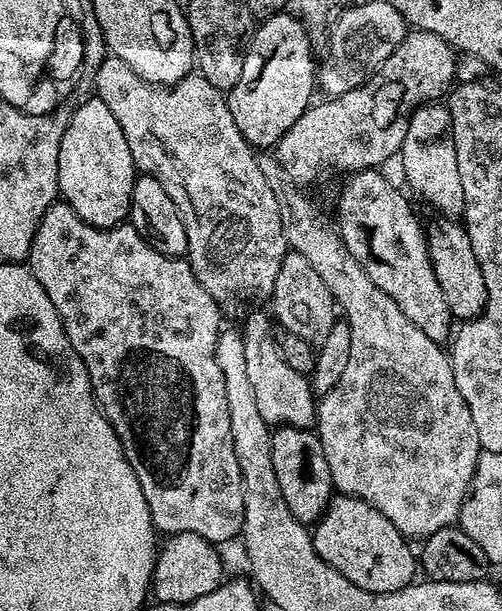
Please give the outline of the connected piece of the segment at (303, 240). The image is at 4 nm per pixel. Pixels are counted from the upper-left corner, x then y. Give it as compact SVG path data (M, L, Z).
M261 154L258 155L257 161L259 162L259 170L263 170L263 178L267 178L271 190L281 204L281 221L286 242L289 243L292 251L302 252L311 262L311 266L315 266L315 270L319 270L319 278L323 278L327 290L335 298L340 311L341 308L345 311L342 313L344 319L348 320L351 330L351 358L347 358L347 366L343 369L343 375L339 378L339 382L317 401L315 431L317 437L321 439L323 454L327 454L327 466L331 466L334 489L342 496L354 496L375 506L375 510L379 510L379 514L383 514L383 518L387 518L387 522L391 522L391 526L395 526L395 530L399 530L407 538L414 538L413 536L424 538L450 527L461 515L461 507L469 496L469 489L473 487L473 475L483 451L479 442L479 430L475 430L475 421L471 418L471 410L467 410L467 402L463 402L463 394L459 394L459 386L455 386L452 359L447 355L446 349L442 345L431 342L431 338L427 338L427 334L423 334L423 330L419 330L419 326L415 326L415 322L411 322L411 318L407 318L407 314L403 314L403 310L399 310L399 306L395 306L395 301L387 298L387 294L383 294L383 290L379 290L379 286L375 286L375 282L371 282L371 278L367 278L363 266L359 266L359 262L355 258L351 258L351 254L340 235L334 229L332 232L321 221L316 206L301 193L304 191L299 190L298 185L293 183L293 179L286 174L283 166L277 161L276 155Z

